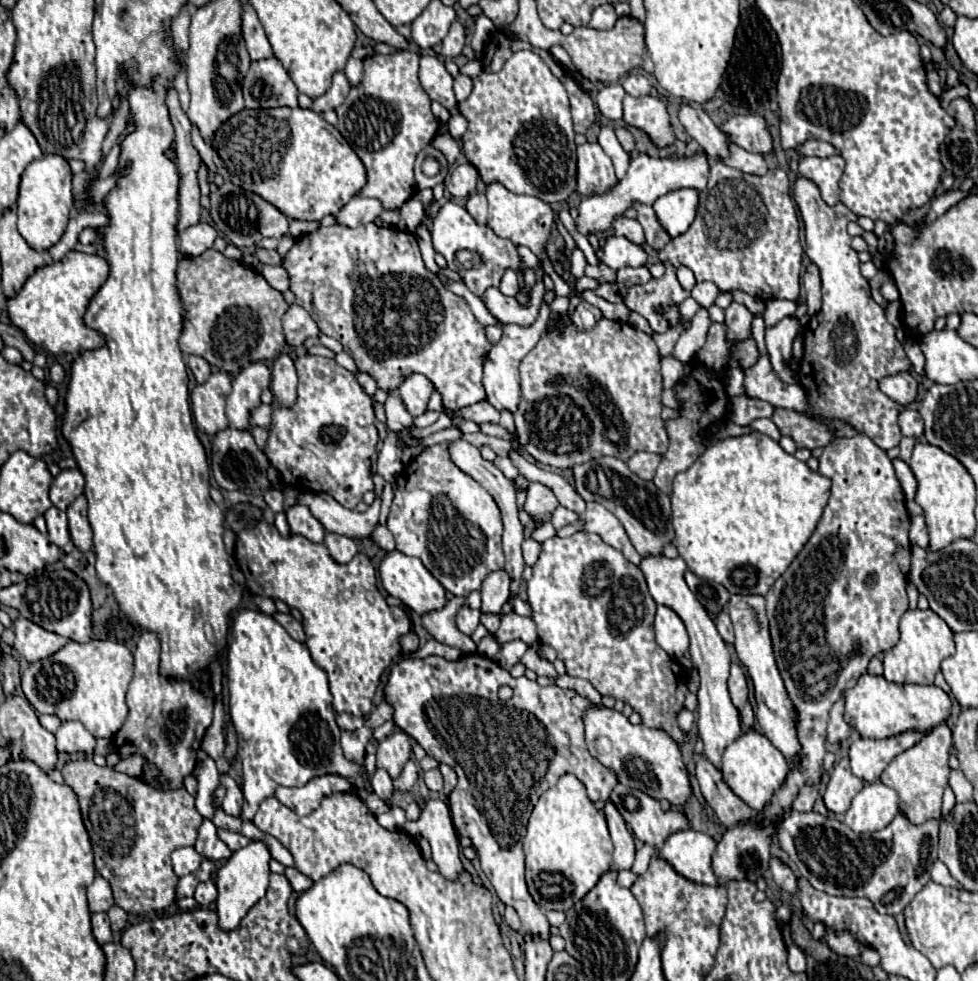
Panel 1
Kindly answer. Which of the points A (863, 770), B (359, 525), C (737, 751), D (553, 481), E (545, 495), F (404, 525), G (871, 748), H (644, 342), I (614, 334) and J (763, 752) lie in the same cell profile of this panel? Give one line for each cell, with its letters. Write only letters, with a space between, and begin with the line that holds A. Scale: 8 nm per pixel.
A G
B
C J
D
E
F
H I

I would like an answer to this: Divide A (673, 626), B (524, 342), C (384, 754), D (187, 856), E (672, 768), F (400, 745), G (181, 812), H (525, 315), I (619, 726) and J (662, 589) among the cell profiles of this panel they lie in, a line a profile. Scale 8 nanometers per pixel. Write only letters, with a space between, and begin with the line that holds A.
A
B
C F
D
E I
G
H
J

